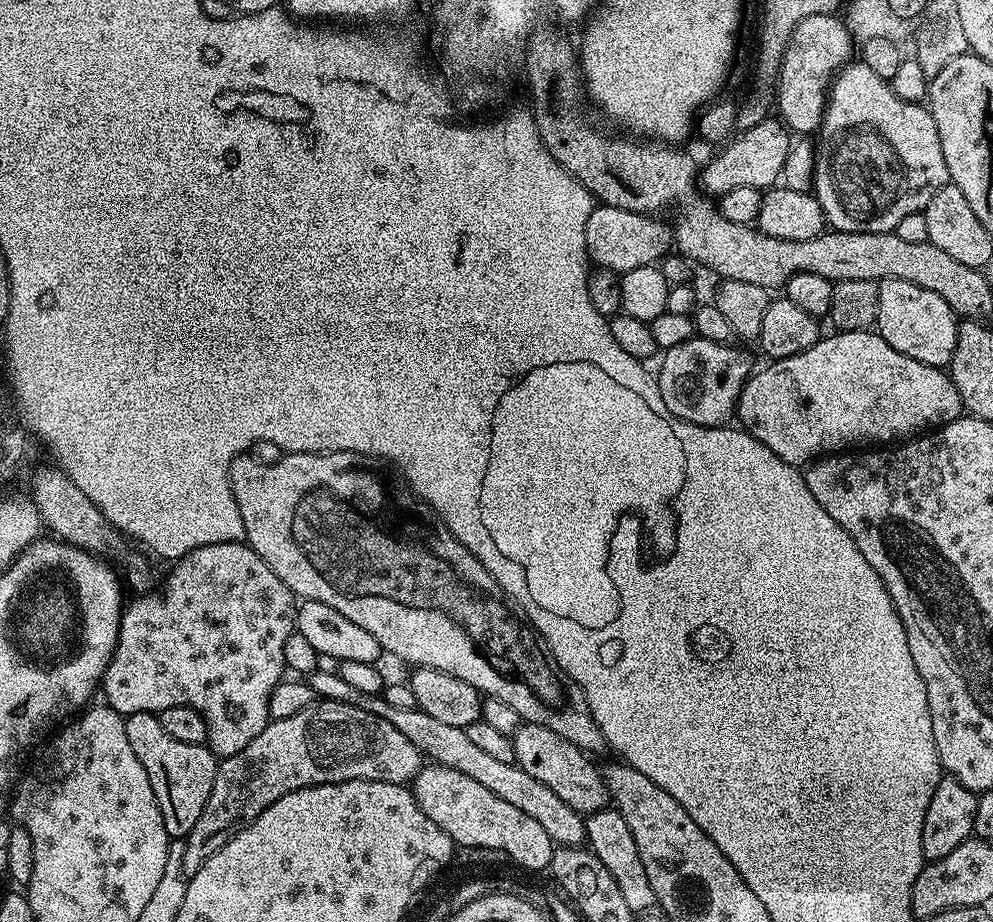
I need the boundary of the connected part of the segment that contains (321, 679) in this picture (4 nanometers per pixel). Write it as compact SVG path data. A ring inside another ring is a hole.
M315 671L311 673L306 682L317 694L317 697L326 700L340 701L346 705L358 707L366 710L367 713L384 717L396 730L401 731L410 742L414 743L416 749L421 752L429 761L435 764L446 766L448 769L459 770L462 774L474 778L481 786L486 786L490 794L498 794L498 798L503 798L505 802L510 802L510 806L522 810L522 814L527 814L529 818L534 818L542 830L552 839L553 845L574 848L585 843L584 826L585 817L576 812L550 786L542 786L538 778L533 778L531 774L526 774L515 762L507 764L498 758L485 754L469 737L464 729L456 726L443 724L430 714L426 714L417 708L396 708L385 700L381 695L374 695L362 692L354 686L345 682L338 673L328 673Z

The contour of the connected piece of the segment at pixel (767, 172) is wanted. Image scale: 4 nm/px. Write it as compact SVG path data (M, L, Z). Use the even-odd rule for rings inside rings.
M779 119L763 120L758 122L758 126L745 128L736 135L733 135L721 147L725 148L709 164L703 165L702 171L699 173L699 187L709 197L719 198L725 192L738 190L738 186L767 190L779 181L776 179L784 172L784 163L788 160L788 151L792 148L793 137Z

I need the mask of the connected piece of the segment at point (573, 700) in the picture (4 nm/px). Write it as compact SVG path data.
M294 452L281 455L280 460L273 464L258 462L251 454L239 456L230 462L228 477L232 487L232 502L238 506L238 514L242 514L244 540L256 551L258 558L262 558L262 562L266 562L266 566L270 566L270 570L274 570L274 574L278 574L278 578L286 582L293 596L301 601L313 600L326 602L326 606L334 606L338 614L350 618L350 622L362 626L362 630L367 630L372 637L378 638L381 649L387 655L389 652L390 655L405 660L408 666L433 668L446 674L454 674L454 678L470 682L470 686L476 687L484 696L498 698L501 702L506 702L506 706L518 710L521 721L546 726L546 730L554 730L554 734L566 738L566 742L578 746L586 753L597 754L596 752L605 751L604 735L598 730L598 722L594 722L590 706L586 706L586 698L580 687L560 669L558 662L553 660L539 632L502 590L502 586L498 586L486 566L482 566L482 562L478 562L478 558L474 558L474 554L470 554L470 550L466 550L466 546L462 546L462 542L458 542L454 534L450 534L450 530L440 521L436 511L408 487L407 480L399 471L381 466L369 457L357 456L355 452Z

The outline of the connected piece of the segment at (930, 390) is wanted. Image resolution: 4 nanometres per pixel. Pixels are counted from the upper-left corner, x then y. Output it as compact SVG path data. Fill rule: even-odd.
M872 330L863 332L837 331L832 335L836 336L825 335L814 346L810 346L790 358L771 361L767 365L769 368L764 368L761 372L759 370L753 371L744 384L744 389L740 392L740 401L737 402L734 413L735 419L737 421L740 419L738 421L739 427L754 438L758 438L758 442L762 442L762 446L774 450L774 454L778 454L778 458L782 458L782 462L804 466L815 461L821 454L840 454L845 450L860 450L865 446L892 446L897 442L919 437L929 430L935 430L954 422L964 412L962 398L954 386L951 375L945 369L926 366L922 362L914 362L914 358L906 358L906 354L898 354L898 350L894 350L894 346L887 344L879 334Z

